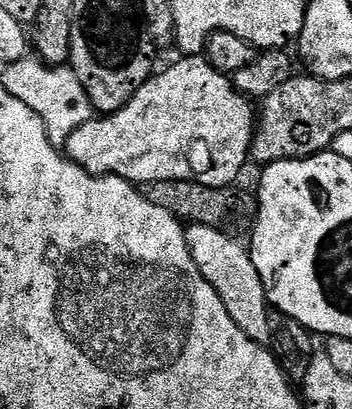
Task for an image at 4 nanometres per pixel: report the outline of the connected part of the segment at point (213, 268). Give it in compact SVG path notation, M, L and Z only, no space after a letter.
M190 224L186 227L185 237L191 250L191 258L195 266L199 266L199 274L215 286L215 294L223 298L223 306L227 306L227 314L235 318L235 326L247 334L255 342L266 346L271 342L271 322L269 313L271 305L263 290L263 282L259 278L259 270L255 270L255 262L249 256L249 249L244 243L232 240L228 231L212 228L206 224Z

